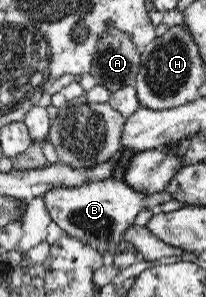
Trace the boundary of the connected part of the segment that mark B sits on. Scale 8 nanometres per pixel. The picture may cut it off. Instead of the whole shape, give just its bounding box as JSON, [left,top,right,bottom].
[43,177,171,253]

